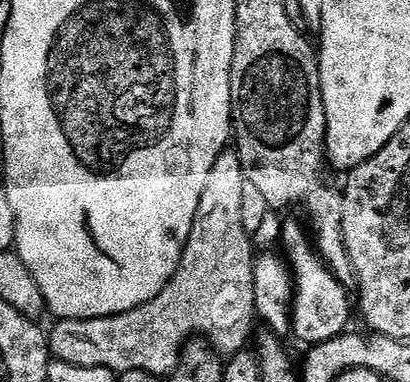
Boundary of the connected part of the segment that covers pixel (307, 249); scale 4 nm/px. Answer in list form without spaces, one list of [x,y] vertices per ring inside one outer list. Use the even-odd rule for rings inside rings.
[[[296,223],[284,227],[284,243],[288,246],[286,263],[294,280],[294,302],[291,304],[291,330],[296,330],[304,345],[325,343],[334,337],[345,334],[348,323],[348,290],[345,284],[336,279],[336,274],[325,265],[316,250],[309,232]],[[305,231],[305,232],[304,232]],[[296,279],[296,283],[295,283]]]

